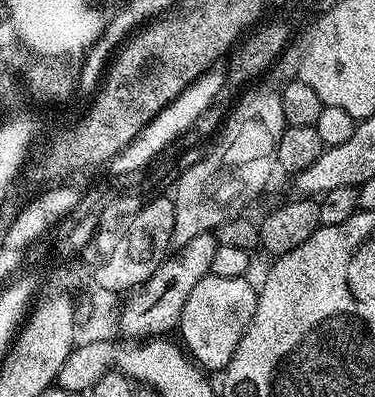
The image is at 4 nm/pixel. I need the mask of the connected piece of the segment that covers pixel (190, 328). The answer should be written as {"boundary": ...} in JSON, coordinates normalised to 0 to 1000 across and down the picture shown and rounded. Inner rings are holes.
{"boundary":[[[560,690],[531,700],[531,710],[509,720],[488,761],[477,814],[480,864],[499,879],[501,894],[560,940],[579,942],[600,927],[635,849],[675,796],[688,728],[677,718],[672,725],[659,708],[653,695],[595,700]]]}

